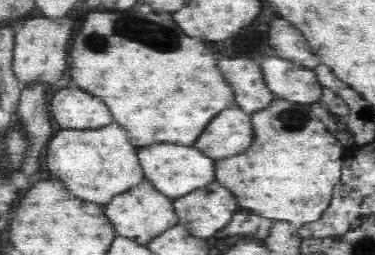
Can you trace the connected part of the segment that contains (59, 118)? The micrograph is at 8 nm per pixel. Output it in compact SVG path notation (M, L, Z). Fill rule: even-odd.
M74 87L52 94L49 114L60 129L96 129L112 121L100 99Z

